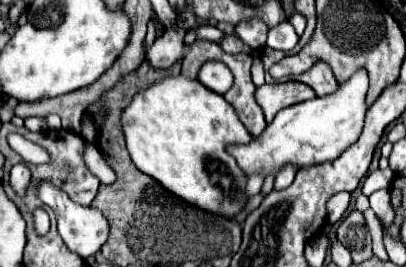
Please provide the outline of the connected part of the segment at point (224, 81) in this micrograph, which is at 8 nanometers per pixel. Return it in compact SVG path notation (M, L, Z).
M209 61L209 63L205 63L201 67L199 81L205 87L209 87L211 91L215 91L219 95L225 95L231 89L231 85L233 85L233 75L231 75L231 71L223 63Z

